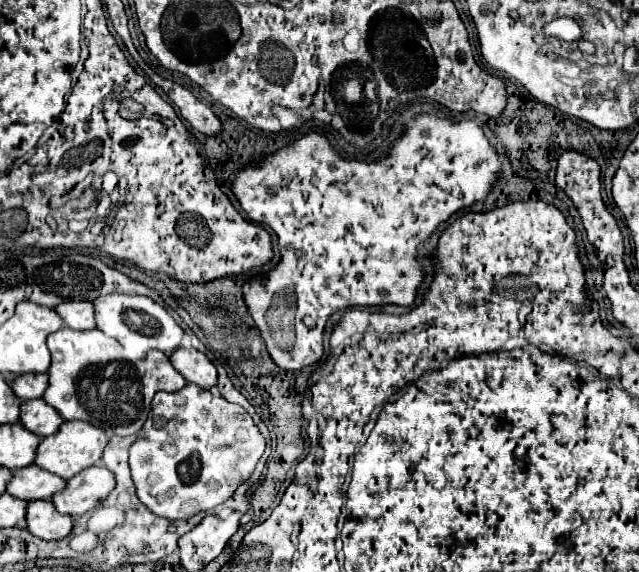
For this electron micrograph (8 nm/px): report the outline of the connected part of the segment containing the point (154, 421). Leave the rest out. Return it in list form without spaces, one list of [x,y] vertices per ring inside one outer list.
[[[187,384],[179,392],[157,392],[151,404],[149,418],[141,428],[137,440],[129,450],[129,468],[137,486],[139,500],[157,516],[179,520],[191,518],[201,510],[213,510],[231,494],[239,484],[249,480],[257,460],[265,452],[265,438],[251,420],[251,416],[237,404],[227,402],[215,388],[205,390],[197,384]]]

